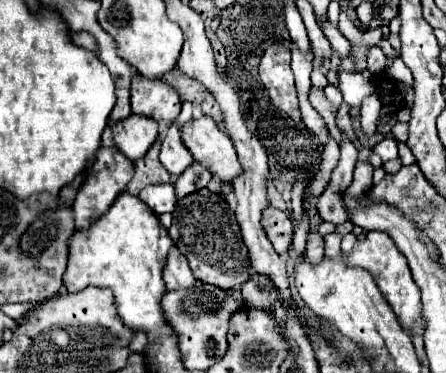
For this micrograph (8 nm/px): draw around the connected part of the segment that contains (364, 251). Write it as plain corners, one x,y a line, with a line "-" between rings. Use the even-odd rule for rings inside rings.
372,230
372,232
366,234
366,238
362,242
356,242
356,246
348,254
344,254
340,250
340,234
338,232
328,234
324,240
326,240
326,256
328,258
346,258
348,264
362,266
364,270
370,270
370,274
376,278
376,284
378,284
380,292
384,294
388,304
392,304
392,310
396,312
396,318
402,322
402,328
410,336
422,336
424,334
424,320
422,320
422,314
420,314
418,286
412,278
412,272
406,264
406,258
400,254
400,250
392,242
390,234
380,232
380,230

